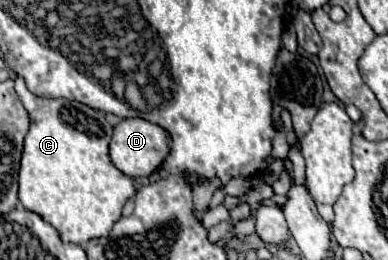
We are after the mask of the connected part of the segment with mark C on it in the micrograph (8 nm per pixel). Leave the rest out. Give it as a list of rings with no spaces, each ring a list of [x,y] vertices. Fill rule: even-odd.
[[[20,76],[16,78],[16,92],[30,114],[30,130],[24,138],[24,150],[18,170],[18,198],[22,206],[30,212],[36,212],[44,222],[52,224],[60,232],[62,242],[82,244],[92,238],[110,234],[114,222],[122,216],[124,202],[136,194],[132,178],[122,174],[110,162],[108,144],[112,136],[112,126],[104,120],[102,112],[94,116],[94,108],[86,104],[70,102],[66,98],[40,98],[32,94]]]

